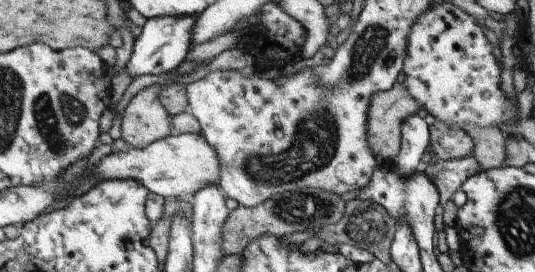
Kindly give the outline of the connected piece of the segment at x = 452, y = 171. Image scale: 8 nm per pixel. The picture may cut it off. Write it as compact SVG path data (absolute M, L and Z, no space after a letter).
M473 156L441 161L434 158L430 163L422 164L419 172L425 173L425 177L431 179L431 183L437 187L441 195L439 209L445 207L447 201L453 199L455 192L462 189L463 183L479 173L479 163Z

